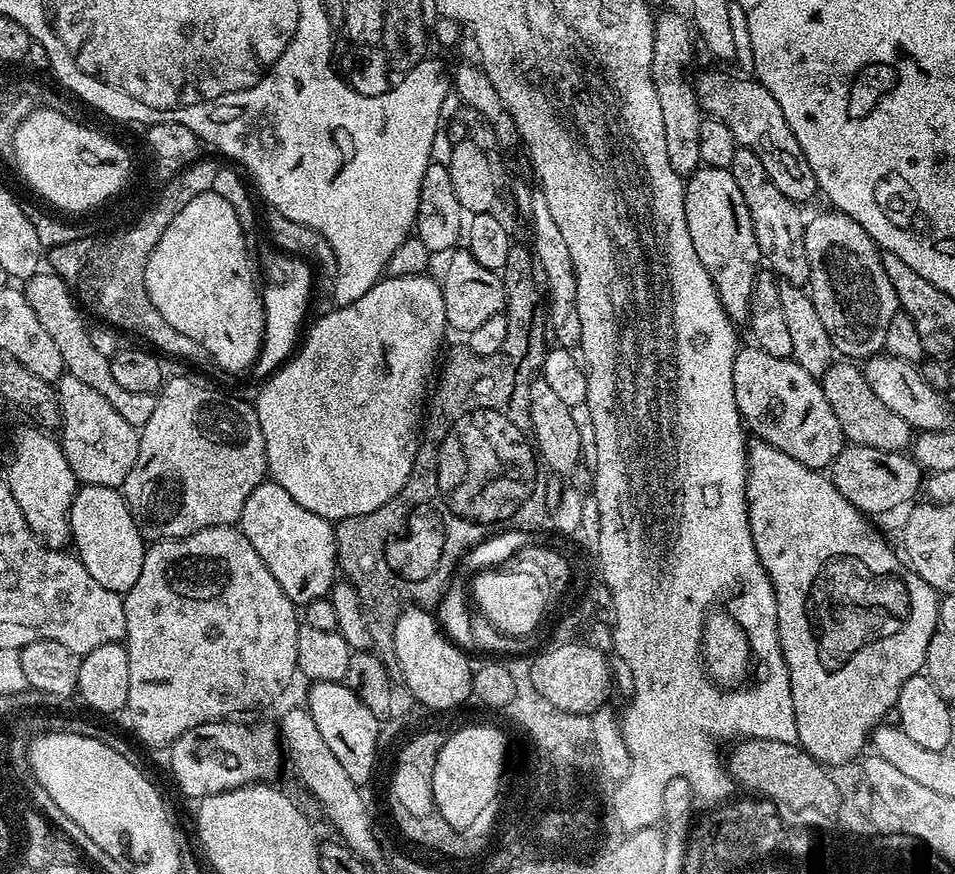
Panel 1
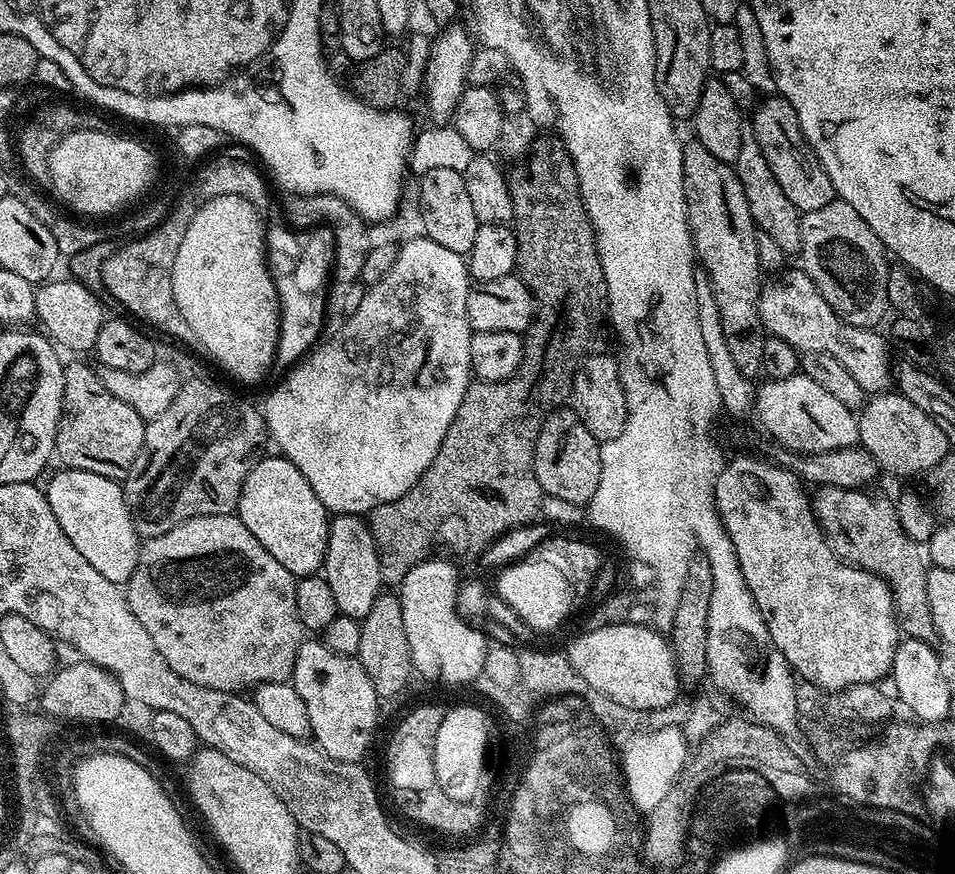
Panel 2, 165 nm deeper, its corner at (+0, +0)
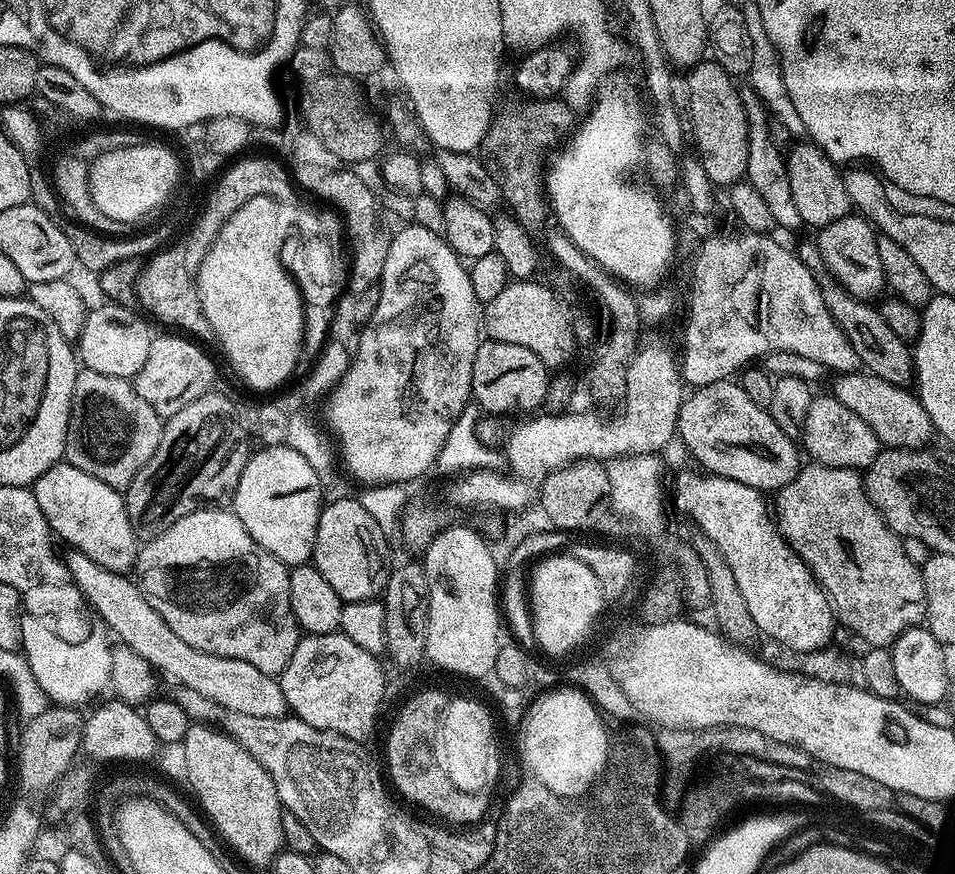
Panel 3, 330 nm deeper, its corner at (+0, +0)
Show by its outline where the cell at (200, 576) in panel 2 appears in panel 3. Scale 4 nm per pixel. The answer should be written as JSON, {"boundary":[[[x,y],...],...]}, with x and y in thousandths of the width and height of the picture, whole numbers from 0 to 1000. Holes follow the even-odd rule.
{"boundary":[[[230,579],[210,581],[208,586],[200,586],[186,593],[186,597],[182,597],[182,602],[170,606],[160,618],[150,619],[142,633],[140,659],[153,689],[157,689],[157,693],[161,693],[161,698],[165,698],[165,703],[170,703],[174,716],[178,716],[178,721],[182,721],[182,725],[186,725],[186,730],[191,730],[191,735],[195,735],[195,739],[203,739],[203,744],[212,744],[216,748],[228,748],[232,753],[249,753],[253,757],[262,757],[262,762],[270,762],[270,767],[274,767],[274,771],[292,776],[299,767],[299,757],[304,757],[304,748],[308,748],[308,739],[312,739],[316,727],[314,717],[310,715],[308,698],[304,693],[304,661],[302,660],[304,650],[291,638],[287,638],[287,634],[274,629],[274,625],[270,625],[270,620],[266,620],[266,616],[262,616],[262,611],[258,611],[258,602],[253,602],[253,597],[247,592],[246,586],[242,584],[234,586],[235,584]]]}

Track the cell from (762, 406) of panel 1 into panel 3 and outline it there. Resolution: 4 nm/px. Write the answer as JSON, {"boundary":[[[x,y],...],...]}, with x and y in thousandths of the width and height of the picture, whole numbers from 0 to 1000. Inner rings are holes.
{"boundary":[[[871,451],[855,452],[848,460],[848,467],[844,469],[840,513],[843,518],[846,516],[850,521],[847,523],[855,531],[897,538],[909,537],[924,516],[923,506],[915,492],[911,492],[911,487],[907,487],[907,483],[903,483],[894,469],[886,469],[886,465],[882,465],[882,460],[877,460]]]}

